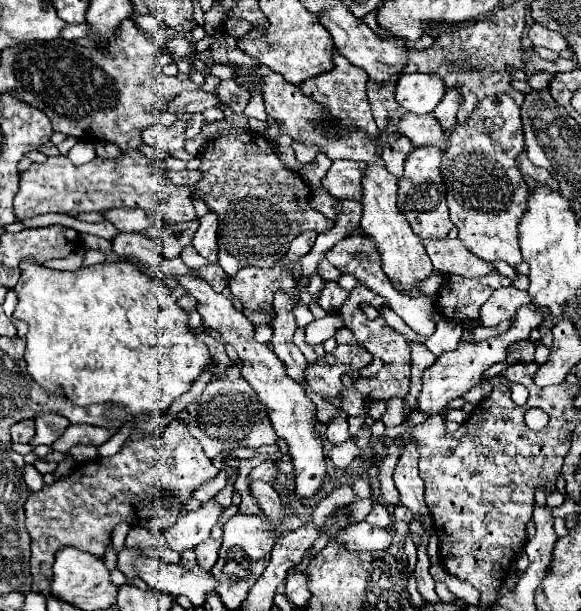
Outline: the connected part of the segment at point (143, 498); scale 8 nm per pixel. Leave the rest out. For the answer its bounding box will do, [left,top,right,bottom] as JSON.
[25,420,217,594]

